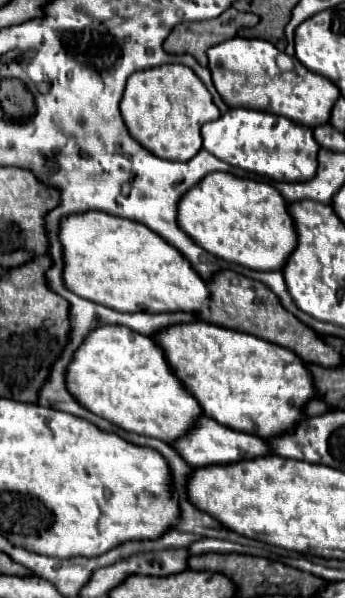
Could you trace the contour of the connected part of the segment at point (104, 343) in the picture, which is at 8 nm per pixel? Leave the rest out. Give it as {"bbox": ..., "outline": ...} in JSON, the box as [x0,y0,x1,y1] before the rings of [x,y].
{"bbox":[67,326,203,444],"outline":[[[109,326],[97,328],[97,332],[89,334],[85,344],[75,352],[75,362],[71,362],[67,368],[67,384],[69,392],[73,392],[73,396],[77,396],[77,400],[81,400],[81,404],[85,404],[85,408],[89,408],[93,414],[111,420],[119,428],[161,438],[167,444],[189,434],[197,418],[203,416],[203,408],[173,374],[161,346],[153,338],[139,334],[131,328]]]}

